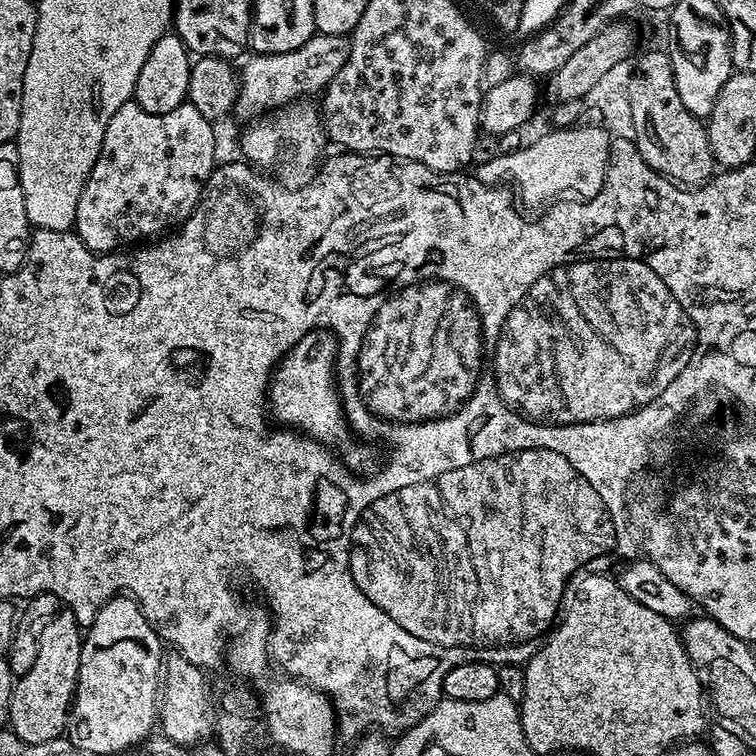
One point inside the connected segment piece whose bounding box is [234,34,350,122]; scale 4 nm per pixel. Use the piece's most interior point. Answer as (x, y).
(290, 76)

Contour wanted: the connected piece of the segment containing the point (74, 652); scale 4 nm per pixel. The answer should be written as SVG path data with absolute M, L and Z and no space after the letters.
M61 610L45 623L38 633L34 666L16 681L8 718L11 731L22 742L37 744L59 740L69 727L84 649L84 636L76 615L75 611Z

